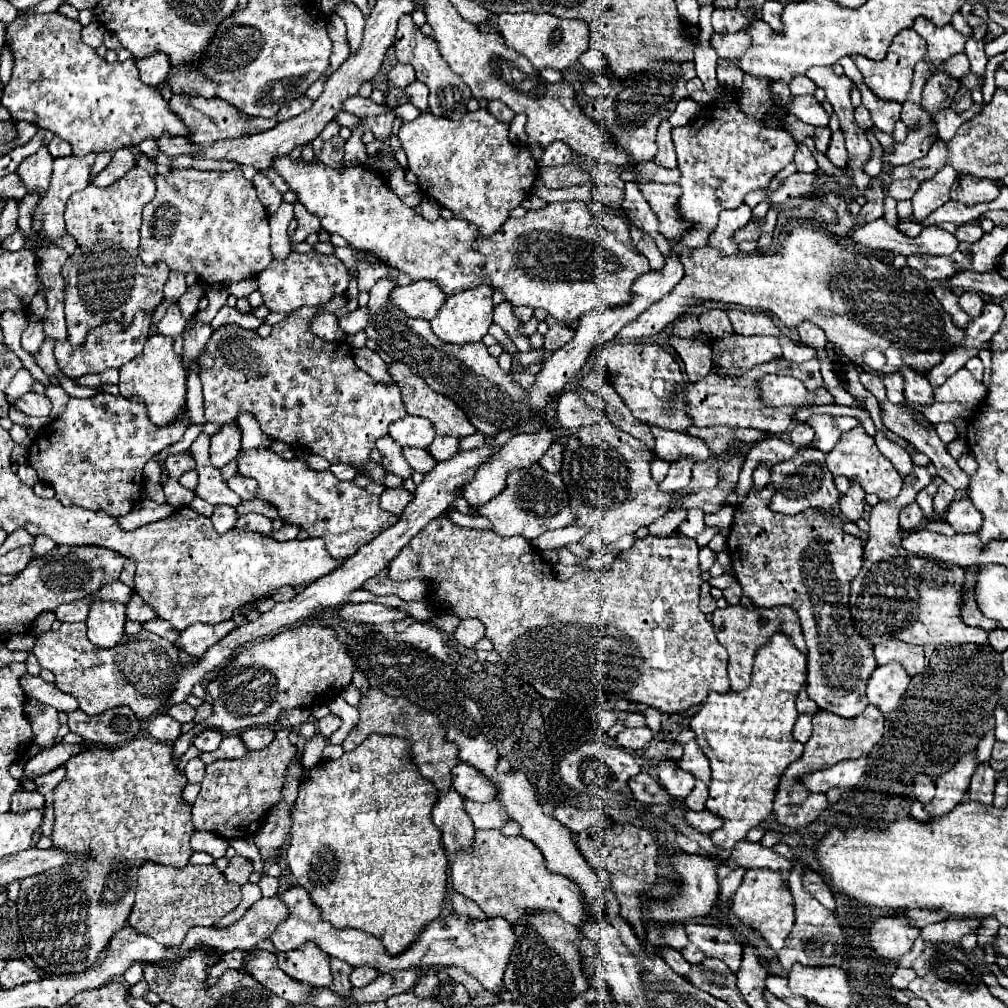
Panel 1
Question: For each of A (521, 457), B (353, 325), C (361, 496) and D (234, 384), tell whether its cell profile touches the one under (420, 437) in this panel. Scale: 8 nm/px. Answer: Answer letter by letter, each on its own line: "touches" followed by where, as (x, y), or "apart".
A: apart
B: apart
C: apart
D: touches (394, 421)

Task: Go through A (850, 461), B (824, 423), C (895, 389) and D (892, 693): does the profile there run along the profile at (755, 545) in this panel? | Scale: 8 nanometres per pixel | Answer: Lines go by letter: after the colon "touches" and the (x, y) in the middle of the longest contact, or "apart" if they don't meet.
A: apart
B: apart
C: apart
D: touches (867, 684)

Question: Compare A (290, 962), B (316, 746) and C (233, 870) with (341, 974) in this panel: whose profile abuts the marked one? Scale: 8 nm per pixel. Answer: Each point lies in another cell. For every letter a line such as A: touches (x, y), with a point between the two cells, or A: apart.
A: touches (331, 971)
B: apart
C: apart

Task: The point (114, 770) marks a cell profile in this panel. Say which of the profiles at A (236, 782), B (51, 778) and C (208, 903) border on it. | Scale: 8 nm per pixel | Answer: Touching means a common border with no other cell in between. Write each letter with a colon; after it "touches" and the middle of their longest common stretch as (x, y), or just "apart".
A: touches (192, 819)
B: touches (60, 781)
C: touches (136, 881)

